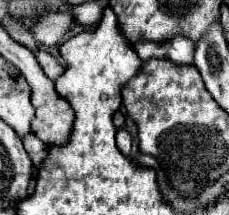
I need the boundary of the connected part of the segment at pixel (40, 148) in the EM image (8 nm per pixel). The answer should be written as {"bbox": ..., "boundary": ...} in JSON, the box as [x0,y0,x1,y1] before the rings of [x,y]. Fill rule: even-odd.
{"bbox":[24,134,48,166],"boundary":[[[28,134],[24,138],[24,148],[30,154],[30,160],[34,162],[34,166],[38,166],[46,158],[46,154],[48,154],[48,146],[40,138],[36,138],[34,134]]]}

